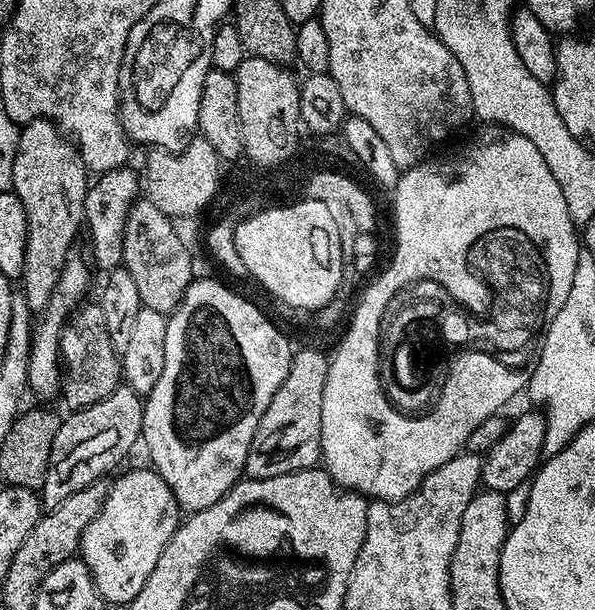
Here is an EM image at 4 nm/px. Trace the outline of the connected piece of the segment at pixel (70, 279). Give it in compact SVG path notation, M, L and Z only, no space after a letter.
M78 254L68 256L65 266L59 275L59 281L55 287L55 293L51 295L51 301L47 303L37 320L37 327L31 333L31 353L29 354L29 370L27 371L27 386L30 395L40 396L40 401L51 402L51 399L60 395L63 387L63 370L59 359L59 339L63 325L79 307L87 287L91 284L91 272L88 261L83 260Z

